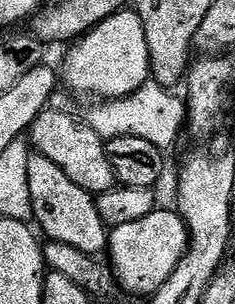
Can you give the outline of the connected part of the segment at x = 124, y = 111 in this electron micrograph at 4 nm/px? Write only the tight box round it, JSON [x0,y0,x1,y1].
[86,81,186,152]

